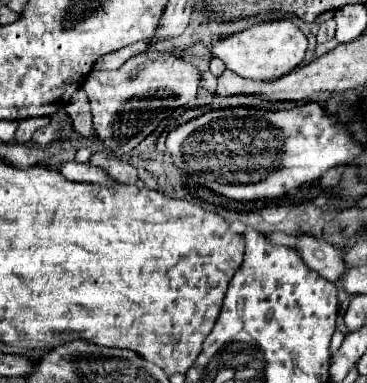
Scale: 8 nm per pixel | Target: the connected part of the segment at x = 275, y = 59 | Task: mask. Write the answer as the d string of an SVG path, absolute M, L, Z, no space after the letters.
M281 18L281 20L265 20L241 32L217 38L207 48L213 58L223 60L223 64L241 78L275 80L287 74L293 66L301 64L307 50L307 38L291 18Z

